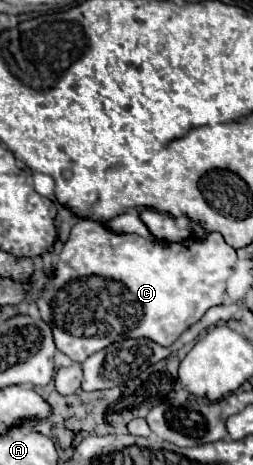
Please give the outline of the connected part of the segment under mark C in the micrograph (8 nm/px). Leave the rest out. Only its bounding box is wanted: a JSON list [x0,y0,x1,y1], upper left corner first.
[39,219,237,363]

